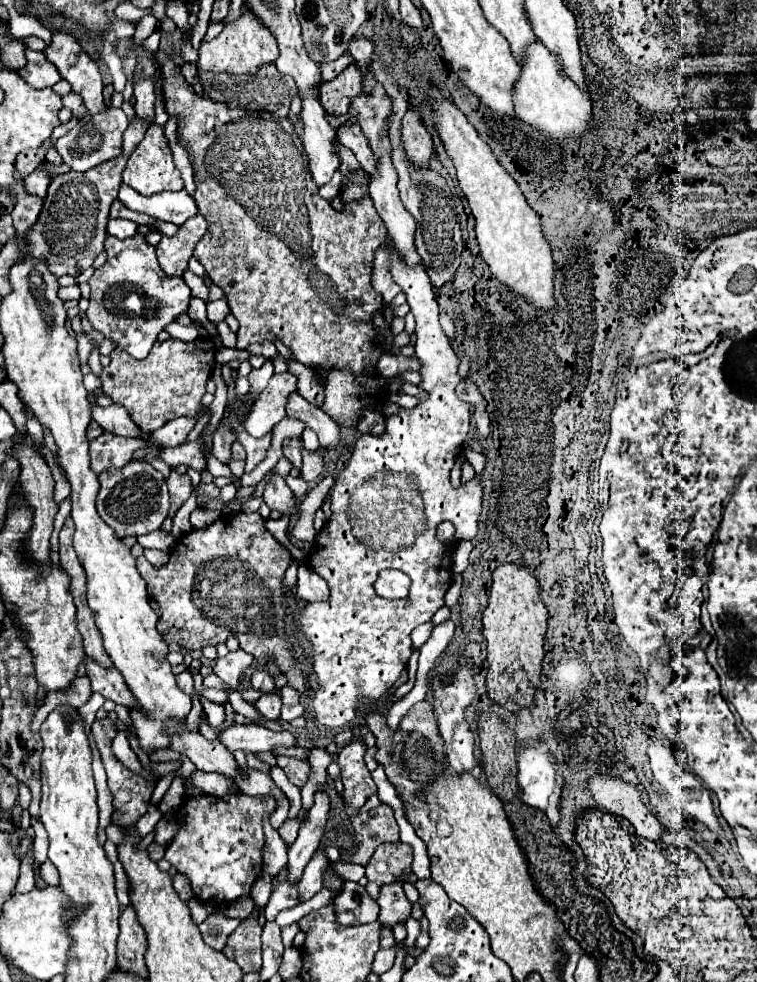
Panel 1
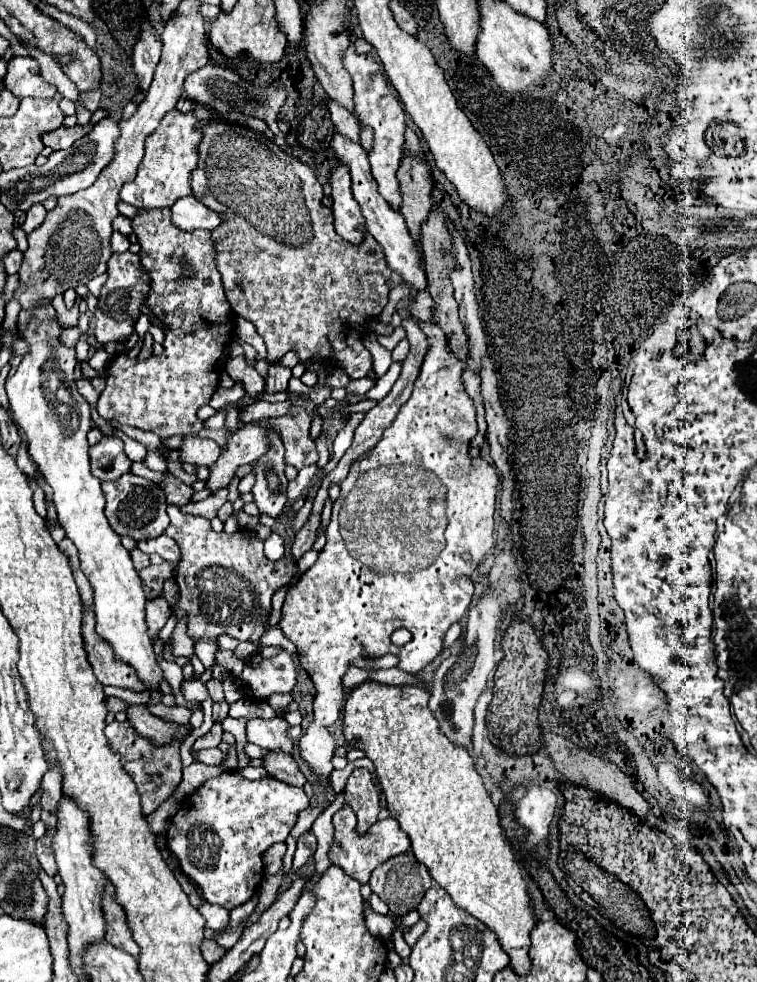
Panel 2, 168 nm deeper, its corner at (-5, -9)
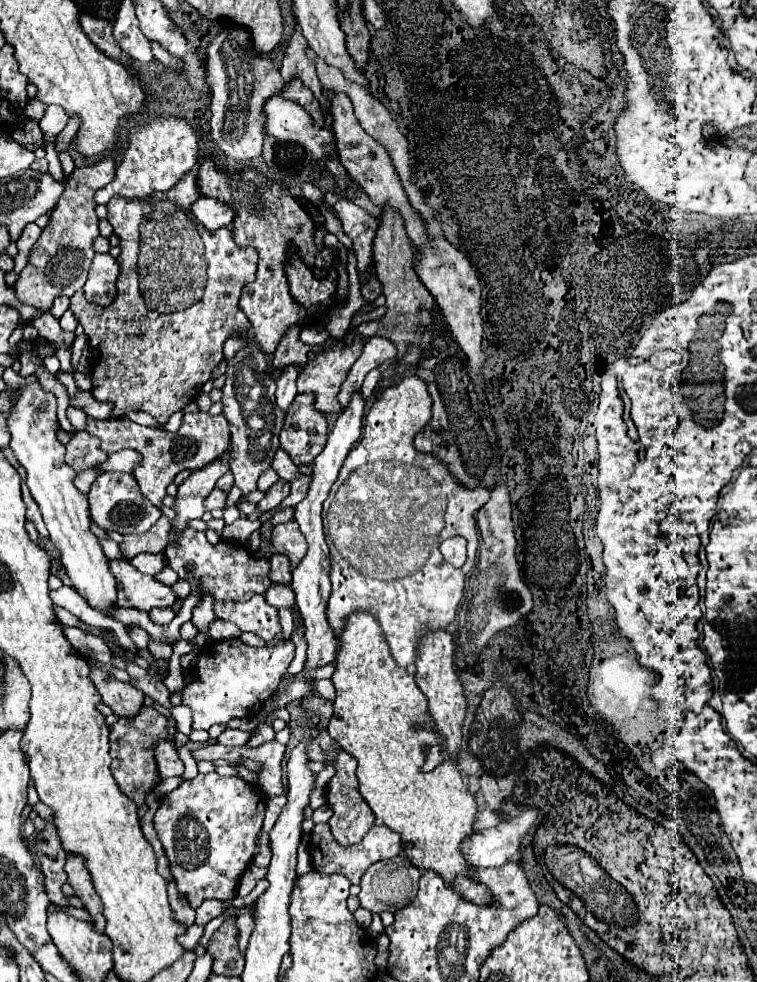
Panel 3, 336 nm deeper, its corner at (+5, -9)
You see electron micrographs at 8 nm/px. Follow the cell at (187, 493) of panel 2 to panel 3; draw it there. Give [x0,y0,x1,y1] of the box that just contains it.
[86,412,228,508]

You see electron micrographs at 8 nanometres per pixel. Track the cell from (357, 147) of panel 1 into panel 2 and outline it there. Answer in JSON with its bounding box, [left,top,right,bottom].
[328,102,360,144]

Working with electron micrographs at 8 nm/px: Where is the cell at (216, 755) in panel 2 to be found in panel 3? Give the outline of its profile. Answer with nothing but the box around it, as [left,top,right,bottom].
[154,740,184,778]

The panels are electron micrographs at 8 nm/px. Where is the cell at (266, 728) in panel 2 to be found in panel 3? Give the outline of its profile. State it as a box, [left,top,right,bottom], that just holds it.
[216,728,250,746]

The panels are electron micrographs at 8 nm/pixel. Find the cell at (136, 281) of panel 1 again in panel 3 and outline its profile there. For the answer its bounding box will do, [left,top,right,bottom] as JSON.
[84,254,118,306]

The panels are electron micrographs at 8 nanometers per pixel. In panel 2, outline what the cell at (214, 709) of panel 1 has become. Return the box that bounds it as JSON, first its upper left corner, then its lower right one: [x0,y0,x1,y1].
[181,679,209,702]

